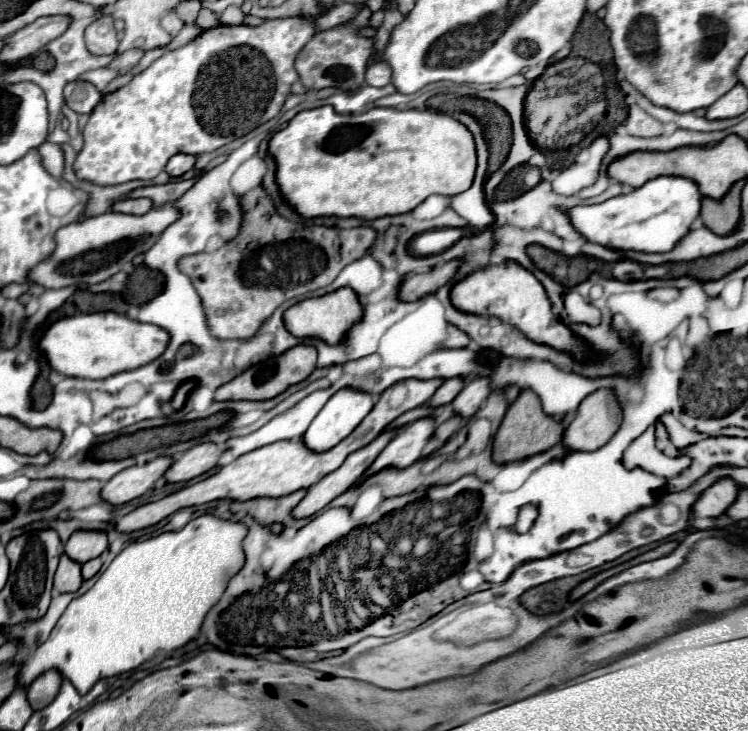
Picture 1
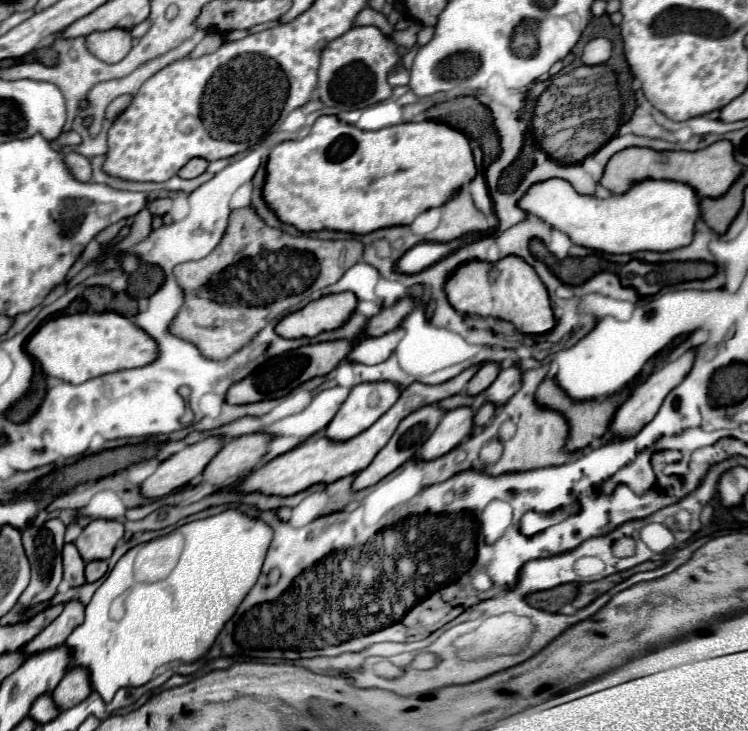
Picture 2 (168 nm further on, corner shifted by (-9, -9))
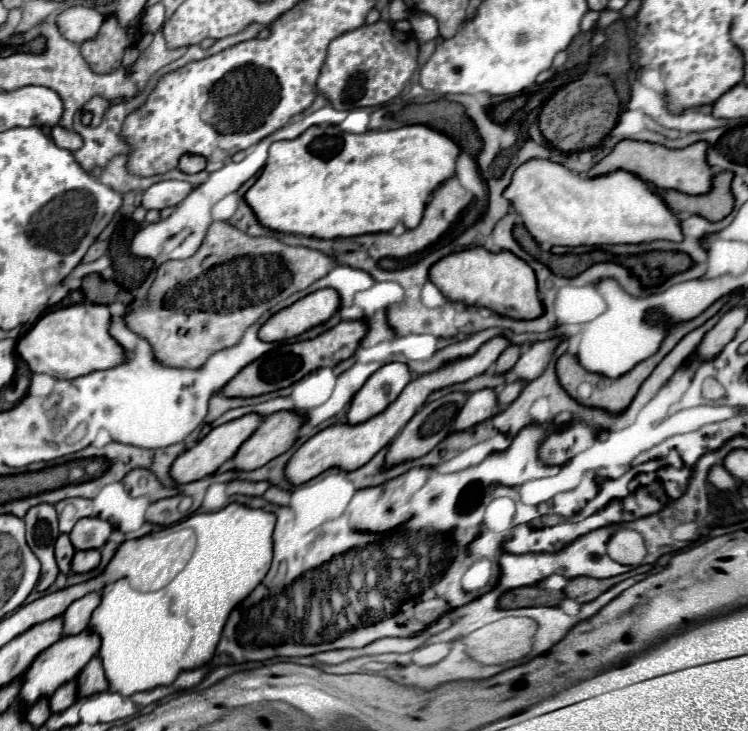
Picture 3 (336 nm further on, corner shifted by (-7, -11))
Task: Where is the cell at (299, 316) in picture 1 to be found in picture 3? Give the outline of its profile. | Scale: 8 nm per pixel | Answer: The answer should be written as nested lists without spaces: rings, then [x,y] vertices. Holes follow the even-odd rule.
[[[332,288],[316,290],[288,308],[272,314],[258,330],[258,338],[264,342],[278,342],[300,336],[316,324],[326,322],[340,306],[338,292]]]

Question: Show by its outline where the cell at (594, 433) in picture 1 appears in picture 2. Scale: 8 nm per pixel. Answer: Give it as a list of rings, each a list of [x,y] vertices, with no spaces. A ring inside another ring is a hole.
[[[686,350],[686,352],[680,354],[676,360],[670,360],[670,362],[664,364],[662,368],[654,370],[644,382],[638,382],[638,384],[632,388],[630,396],[616,408],[616,412],[614,412],[612,420],[610,420],[608,432],[612,434],[612,438],[614,438],[614,440],[634,438],[634,436],[656,416],[656,412],[658,412],[662,400],[668,396],[668,392],[670,392],[672,388],[676,388],[676,386],[684,380],[684,376],[688,374],[688,370],[692,368],[692,360],[694,360],[694,352],[692,352],[692,350]]]

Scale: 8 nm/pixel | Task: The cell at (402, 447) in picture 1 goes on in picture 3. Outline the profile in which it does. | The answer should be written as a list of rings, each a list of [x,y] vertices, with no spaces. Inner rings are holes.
[[[482,388],[478,392],[470,394],[470,400],[464,404],[462,412],[458,412],[454,430],[466,430],[474,424],[480,424],[492,416],[496,416],[500,412],[498,406],[498,394],[492,388]]]

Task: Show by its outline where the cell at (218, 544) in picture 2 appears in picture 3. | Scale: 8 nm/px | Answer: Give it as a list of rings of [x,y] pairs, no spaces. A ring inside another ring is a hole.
[[[232,502],[218,512],[192,514],[180,524],[194,528],[198,536],[196,550],[186,568],[166,588],[156,592],[140,592],[134,590],[128,580],[118,580],[104,590],[102,604],[92,612],[90,630],[102,636],[102,648],[98,654],[104,662],[110,690],[122,696],[146,692],[156,686],[168,686],[182,670],[194,670],[208,664],[214,656],[228,614],[262,582],[270,570],[272,530],[276,524],[276,514]]]

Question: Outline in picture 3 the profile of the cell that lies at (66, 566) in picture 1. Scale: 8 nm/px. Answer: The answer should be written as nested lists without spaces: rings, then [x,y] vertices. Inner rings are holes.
[[[60,534],[58,540],[56,540],[56,546],[54,546],[54,552],[56,552],[56,562],[58,562],[58,568],[62,574],[66,574],[70,570],[70,560],[74,556],[74,546],[70,544],[70,538],[68,534]]]

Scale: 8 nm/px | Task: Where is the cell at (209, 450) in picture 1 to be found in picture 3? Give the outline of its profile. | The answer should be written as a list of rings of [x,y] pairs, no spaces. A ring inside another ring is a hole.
[[[274,412],[262,420],[258,430],[242,444],[238,456],[234,456],[236,470],[256,470],[272,458],[288,452],[304,424],[304,416],[298,412]]]

